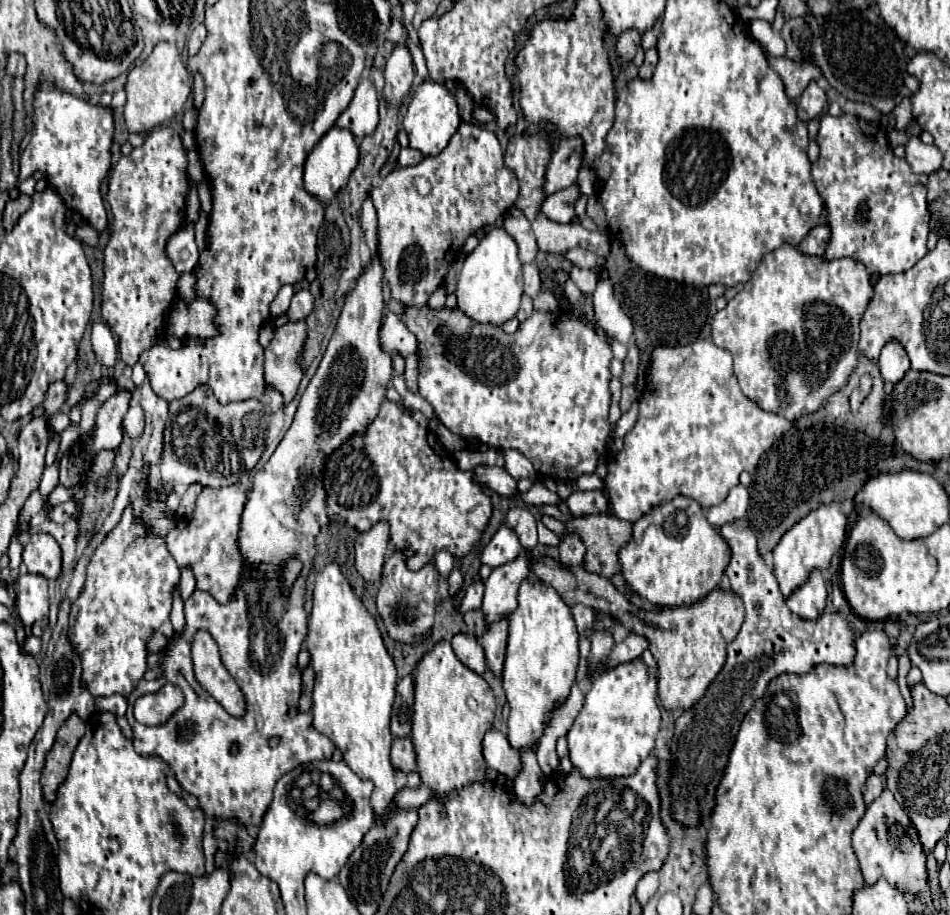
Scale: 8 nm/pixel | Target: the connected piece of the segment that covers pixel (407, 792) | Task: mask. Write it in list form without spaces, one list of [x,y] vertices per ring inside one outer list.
[[[424,785],[416,787],[416,789],[402,789],[396,795],[396,807],[404,807],[404,809],[418,809],[420,805],[424,805],[428,799],[432,799],[432,791]]]

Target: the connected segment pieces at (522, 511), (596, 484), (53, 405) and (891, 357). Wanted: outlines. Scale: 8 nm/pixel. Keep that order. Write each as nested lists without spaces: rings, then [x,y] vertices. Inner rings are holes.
[[[514,507],[506,513],[506,521],[504,521],[508,527],[512,527],[518,537],[520,537],[520,543],[524,549],[534,549],[538,539],[536,539],[536,517],[532,515],[530,509],[526,507]]]
[[[592,473],[592,475],[580,477],[580,479],[574,483],[574,487],[580,489],[580,491],[588,491],[588,489],[604,489],[604,481],[602,481],[596,473]]]
[[[56,381],[48,387],[46,391],[46,397],[44,397],[44,403],[42,403],[42,409],[46,415],[54,415],[56,411],[62,409],[64,405],[64,399],[66,399],[66,385],[64,381]]]
[[[890,339],[880,353],[880,371],[884,381],[898,383],[908,369],[910,369],[910,359],[904,347],[896,339]]]

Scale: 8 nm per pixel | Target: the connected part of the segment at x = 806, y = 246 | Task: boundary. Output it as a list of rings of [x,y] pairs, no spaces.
[[[818,225],[806,235],[806,239],[798,245],[798,249],[802,253],[824,255],[824,251],[828,247],[828,241],[830,241],[830,227],[828,225]]]

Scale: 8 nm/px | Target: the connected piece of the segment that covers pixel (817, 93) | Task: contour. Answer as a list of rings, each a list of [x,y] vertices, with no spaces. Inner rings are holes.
[[[812,81],[804,89],[802,97],[798,99],[798,117],[800,117],[800,121],[806,121],[806,123],[812,121],[814,117],[818,117],[822,113],[824,105],[826,105],[826,91],[820,89],[816,85],[816,81]]]

